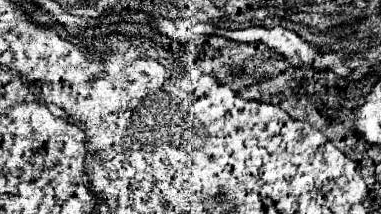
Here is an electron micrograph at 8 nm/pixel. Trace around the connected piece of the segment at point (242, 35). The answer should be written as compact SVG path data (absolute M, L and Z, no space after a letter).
M248 27L248 29L212 29L216 35L230 37L234 41L254 43L260 41L268 45L270 49L286 55L294 67L298 65L314 65L318 57L318 49L312 47L308 41L304 41L296 31L284 29L284 27Z

